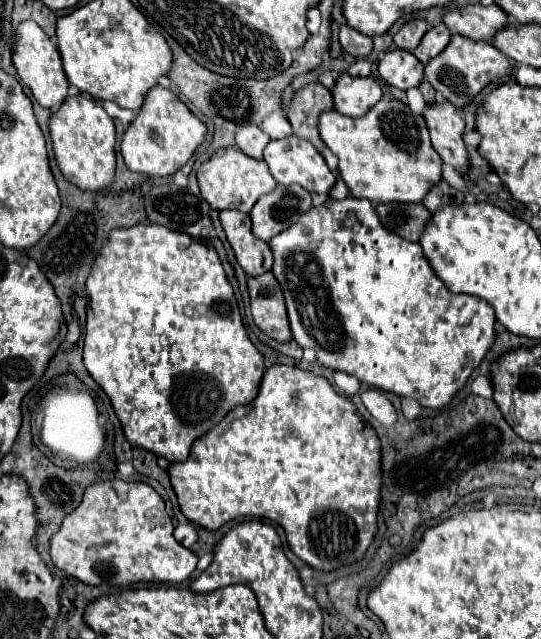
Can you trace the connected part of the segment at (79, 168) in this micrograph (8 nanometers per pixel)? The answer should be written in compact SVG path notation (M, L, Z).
M81 94L69 96L67 102L63 102L63 106L51 116L49 130L51 130L51 138L53 138L53 152L55 152L57 164L59 164L61 172L65 174L65 178L69 178L69 182L73 182L81 190L95 192L95 190L107 188L115 180L115 142L117 142L115 124L97 100L87 100Z

